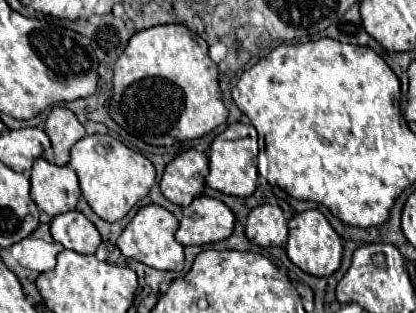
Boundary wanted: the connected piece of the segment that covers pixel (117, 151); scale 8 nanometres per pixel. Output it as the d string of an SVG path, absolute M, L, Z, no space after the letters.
M86 135L80 139L72 147L68 165L80 179L80 189L86 203L100 219L108 223L122 219L140 199L144 199L156 177L154 165L144 155L128 149L124 143L110 135Z

